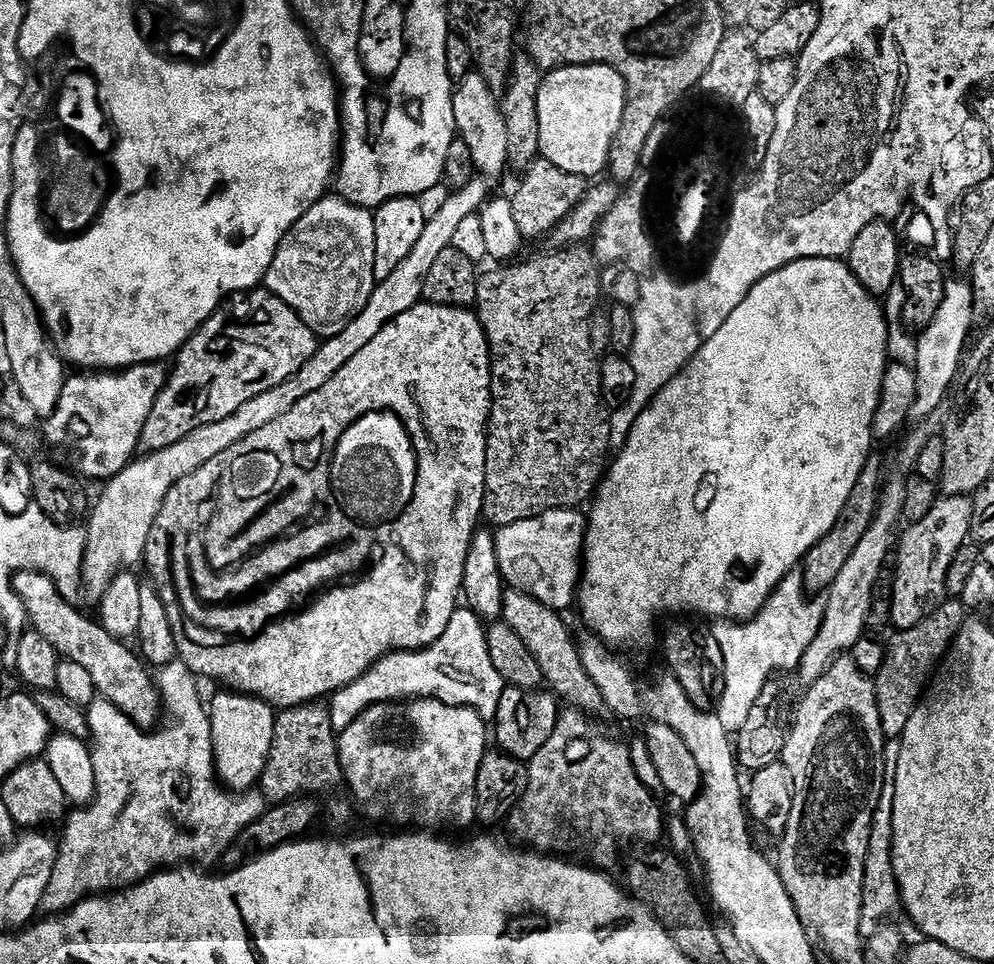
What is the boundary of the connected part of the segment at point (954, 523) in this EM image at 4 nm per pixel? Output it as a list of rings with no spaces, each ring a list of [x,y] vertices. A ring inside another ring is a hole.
[[[944,496],[921,521],[909,523],[895,549],[896,577],[891,598],[891,627],[918,626],[945,599],[947,571],[954,556],[972,535],[972,502],[966,496]]]

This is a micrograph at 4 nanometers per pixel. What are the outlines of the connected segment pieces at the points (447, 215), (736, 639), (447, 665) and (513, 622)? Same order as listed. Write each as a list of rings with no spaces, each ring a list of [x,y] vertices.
[[[473,178],[468,185],[463,186],[457,192],[451,193],[446,202],[442,205],[442,210],[438,214],[428,217],[426,226],[422,230],[422,238],[418,238],[414,250],[410,250],[403,262],[398,262],[394,274],[390,278],[379,281],[366,306],[342,330],[342,334],[327,337],[317,347],[314,358],[298,370],[282,386],[274,386],[266,390],[266,394],[258,394],[258,398],[250,398],[250,402],[238,406],[230,418],[222,418],[222,422],[214,422],[210,426],[202,426],[202,430],[194,430],[194,434],[186,434],[182,442],[174,442],[174,446],[166,446],[166,450],[158,450],[151,454],[141,455],[133,459],[128,465],[113,476],[111,480],[103,485],[104,493],[100,496],[100,501],[95,501],[90,515],[86,520],[86,550],[84,551],[84,588],[87,591],[103,594],[117,575],[131,569],[134,565],[140,564],[144,558],[144,551],[150,538],[150,530],[162,510],[162,502],[166,502],[166,494],[170,494],[172,487],[182,478],[194,474],[210,458],[218,458],[222,450],[230,450],[238,442],[242,442],[254,430],[262,430],[262,426],[270,426],[274,418],[282,418],[286,410],[290,410],[302,398],[309,394],[314,394],[314,390],[322,390],[358,350],[363,350],[365,346],[373,340],[398,314],[406,314],[414,305],[424,300],[424,287],[426,286],[426,274],[430,274],[430,266],[434,266],[434,258],[442,254],[442,250],[452,247],[454,230],[458,230],[462,218],[474,216],[479,213],[489,199],[489,181],[484,178]]]
[[[797,570],[772,591],[759,616],[747,622],[723,625],[723,635],[726,640],[728,635],[729,640],[722,643],[724,689],[714,711],[728,733],[735,734],[742,730],[754,702],[758,702],[758,694],[762,694],[774,674],[780,674],[776,672],[795,673],[799,669],[802,654],[806,654],[810,642],[814,642],[822,626],[827,605],[827,595],[816,594],[810,598],[809,593],[804,591],[804,573]]]
[[[467,606],[457,607],[454,618],[450,618],[450,626],[438,642],[428,648],[421,648],[415,652],[401,652],[399,650],[388,653],[374,665],[372,671],[358,678],[350,686],[340,688],[331,697],[330,711],[338,718],[341,725],[353,724],[360,715],[374,704],[389,702],[411,702],[413,700],[437,700],[443,704],[453,704],[459,708],[473,708],[485,722],[496,719],[498,702],[502,698],[506,685],[498,670],[494,670],[494,662],[490,660],[488,649],[488,634],[479,616]]]
[[[515,590],[505,591],[503,623],[511,626],[518,634],[518,638],[526,642],[526,650],[530,650],[534,658],[538,658],[538,667],[542,669],[547,687],[568,708],[578,708],[593,718],[599,717],[599,712],[603,713],[606,708],[602,690],[598,690],[598,686],[594,686],[594,678],[586,674],[586,666],[582,666],[578,640],[572,637],[572,632],[564,619],[561,613],[538,602],[538,598],[530,594]]]

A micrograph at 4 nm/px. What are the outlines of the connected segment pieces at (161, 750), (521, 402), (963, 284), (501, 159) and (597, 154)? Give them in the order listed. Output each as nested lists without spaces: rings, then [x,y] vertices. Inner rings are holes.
[[[182,662],[168,665],[167,668],[159,669],[158,687],[162,697],[162,704],[165,709],[173,712],[172,725],[169,728],[161,727],[159,730],[145,730],[136,725],[129,716],[118,706],[114,706],[106,699],[98,698],[87,708],[88,730],[90,733],[90,747],[92,750],[92,761],[94,762],[94,778],[96,779],[96,796],[92,803],[76,810],[76,813],[67,821],[68,829],[64,832],[64,841],[61,839],[58,844],[58,853],[54,864],[54,874],[50,878],[50,886],[46,886],[46,894],[42,905],[43,911],[48,914],[63,914],[70,908],[81,904],[83,900],[94,896],[105,894],[116,894],[125,888],[133,888],[136,884],[153,876],[156,872],[167,870],[173,866],[184,866],[189,862],[204,866],[207,860],[219,861],[224,853],[239,841],[242,830],[268,811],[270,804],[259,791],[249,790],[243,794],[237,794],[218,783],[216,773],[216,750],[212,745],[212,718],[209,709],[206,707],[206,700],[200,697],[200,688],[197,677]]]
[[[564,246],[559,250],[552,250],[556,252],[548,252],[545,256],[536,256],[533,260],[528,260],[525,264],[513,263],[511,266],[504,266],[501,272],[492,272],[489,276],[481,275],[478,280],[478,294],[476,295],[475,307],[478,309],[478,315],[480,318],[480,325],[484,328],[484,333],[488,335],[488,351],[492,357],[492,414],[488,418],[488,449],[486,450],[486,486],[484,487],[484,514],[483,519],[489,520],[490,523],[496,524],[497,529],[510,526],[514,522],[522,522],[523,520],[529,520],[535,516],[541,516],[543,512],[549,512],[555,508],[574,508],[579,509],[580,503],[591,501],[594,493],[606,471],[606,465],[610,460],[610,416],[606,411],[606,405],[604,403],[604,393],[600,390],[600,366],[601,361],[598,359],[598,353],[592,349],[592,343],[590,342],[590,321],[592,321],[592,313],[597,311],[599,300],[602,300],[602,293],[600,290],[600,274],[602,271],[602,265],[599,260],[596,259],[595,251],[588,246]]]
[[[967,279],[948,280],[948,285],[942,298],[942,306],[938,306],[938,314],[934,314],[934,322],[919,333],[916,345],[918,358],[914,365],[918,394],[914,394],[911,419],[920,422],[923,416],[932,415],[944,402],[948,391],[957,383],[966,360],[964,347],[968,344],[968,335],[972,332],[972,320],[976,309],[976,293]]]
[[[473,72],[466,79],[459,81],[453,91],[452,105],[454,120],[459,139],[466,142],[472,156],[475,171],[483,177],[493,178],[508,166],[508,135],[503,118],[501,103],[493,93],[484,77]]]
[[[574,64],[549,71],[538,90],[540,156],[566,174],[591,178],[603,173],[627,101],[622,74],[605,64]]]

